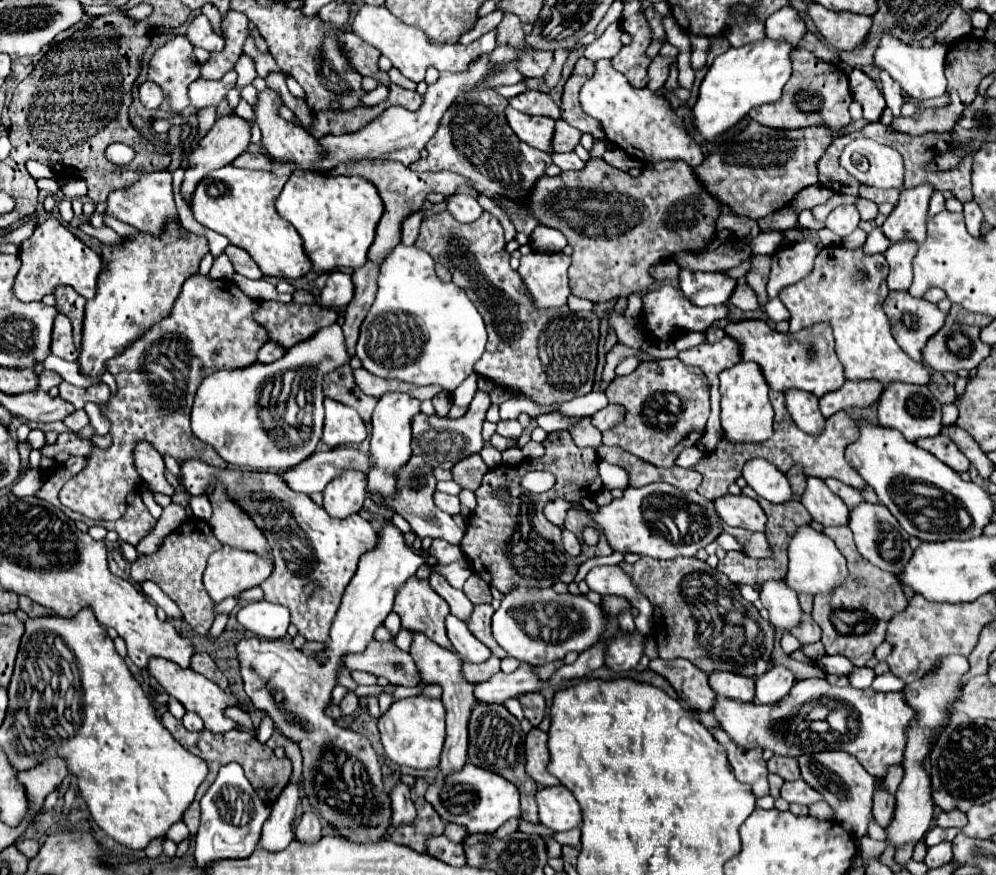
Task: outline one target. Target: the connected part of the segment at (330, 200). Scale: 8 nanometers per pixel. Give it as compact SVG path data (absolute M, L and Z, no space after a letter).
M299 170L289 176L281 194L275 198L275 208L301 236L313 272L325 272L335 266L363 266L383 214L383 202L371 182L357 176L323 178L321 174Z

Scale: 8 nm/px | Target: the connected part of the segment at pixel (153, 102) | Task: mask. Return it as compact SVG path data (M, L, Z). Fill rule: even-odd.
M143 82L139 86L139 100L145 108L159 108L161 102L163 102L163 94L161 94L161 88L155 84L155 82Z

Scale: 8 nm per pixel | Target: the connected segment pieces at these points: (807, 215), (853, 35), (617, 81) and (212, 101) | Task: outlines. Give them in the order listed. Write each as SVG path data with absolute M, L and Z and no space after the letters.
M810 209L801 211L798 217L798 223L803 227L811 228L814 230L819 230L825 227L824 223L815 220Z
M817 2L807 4L809 16L823 38L837 50L853 50L863 44L871 28L871 18L853 12L831 12Z
M609 58L595 62L593 78L581 88L581 106L585 114L601 122L611 144L617 144L641 162L685 160L695 168L705 160L699 144L689 136L683 120L675 116L669 102L653 94L649 88L631 86L627 78L611 66Z
M229 70L221 80L195 80L189 86L189 102L195 108L207 108L207 106L217 106L231 88L235 88L237 72Z

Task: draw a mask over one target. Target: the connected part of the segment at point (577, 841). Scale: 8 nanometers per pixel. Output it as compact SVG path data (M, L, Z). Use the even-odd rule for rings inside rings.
M573 828L569 832L557 832L557 834L553 834L553 840L557 840L559 844L567 844L567 846L579 848L581 846L581 830Z

